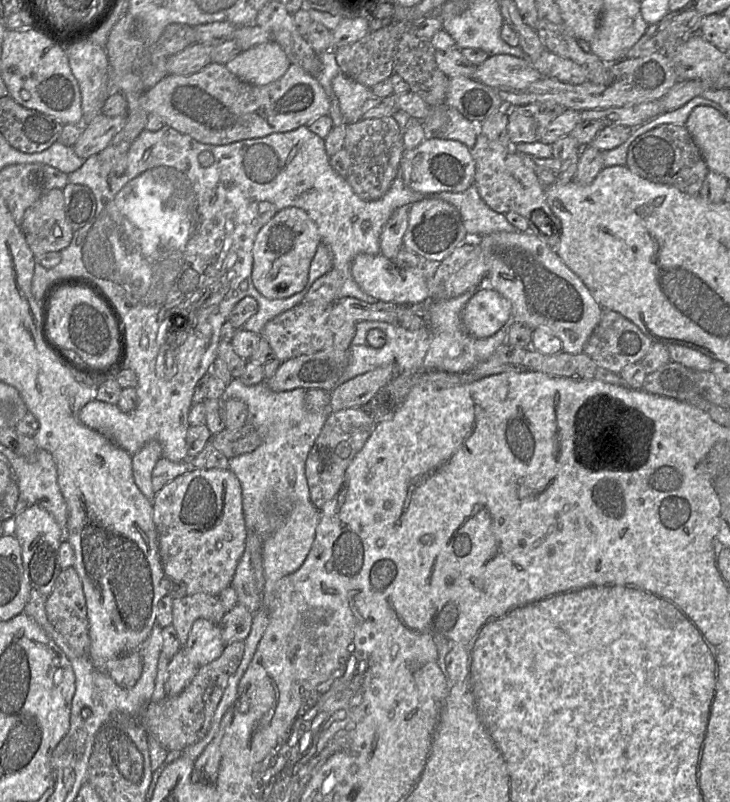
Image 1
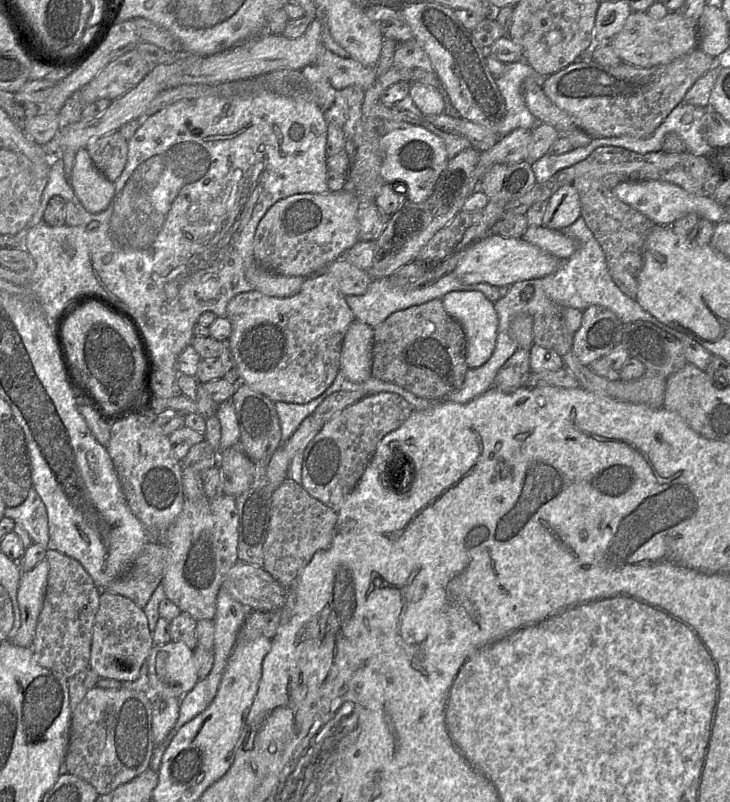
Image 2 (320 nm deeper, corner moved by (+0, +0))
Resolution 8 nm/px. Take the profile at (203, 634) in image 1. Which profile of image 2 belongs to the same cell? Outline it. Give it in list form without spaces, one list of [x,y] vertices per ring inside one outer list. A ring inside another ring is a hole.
[[[181,641],[154,645],[146,664],[152,697],[182,698],[199,680],[193,650]]]

